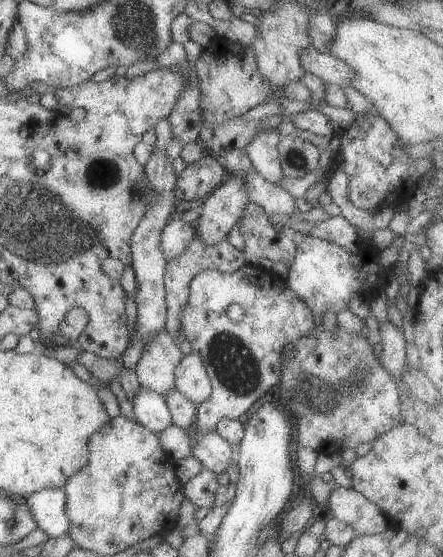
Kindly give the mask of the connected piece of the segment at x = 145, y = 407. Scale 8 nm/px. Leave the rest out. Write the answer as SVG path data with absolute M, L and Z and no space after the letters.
M140 387L131 400L133 418L146 430L158 434L171 424L171 416L161 394Z

